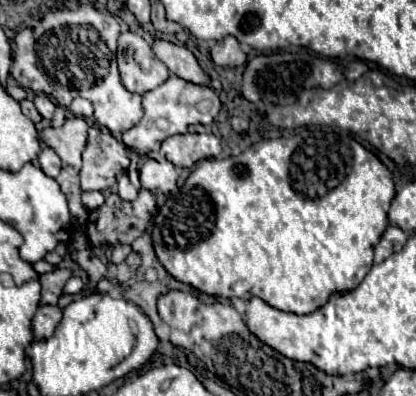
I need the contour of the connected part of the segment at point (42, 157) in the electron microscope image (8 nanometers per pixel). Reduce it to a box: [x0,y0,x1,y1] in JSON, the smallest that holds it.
[39,148,61,178]

